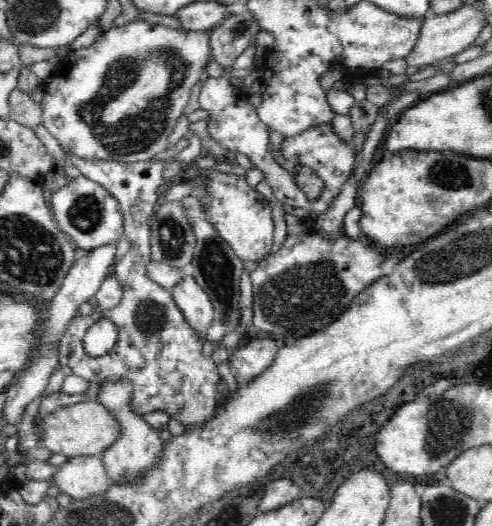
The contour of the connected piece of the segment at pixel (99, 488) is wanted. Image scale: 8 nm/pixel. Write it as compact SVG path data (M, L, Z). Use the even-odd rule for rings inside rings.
M70 456L48 481L54 481L72 499L86 500L110 490L110 479L100 456Z

